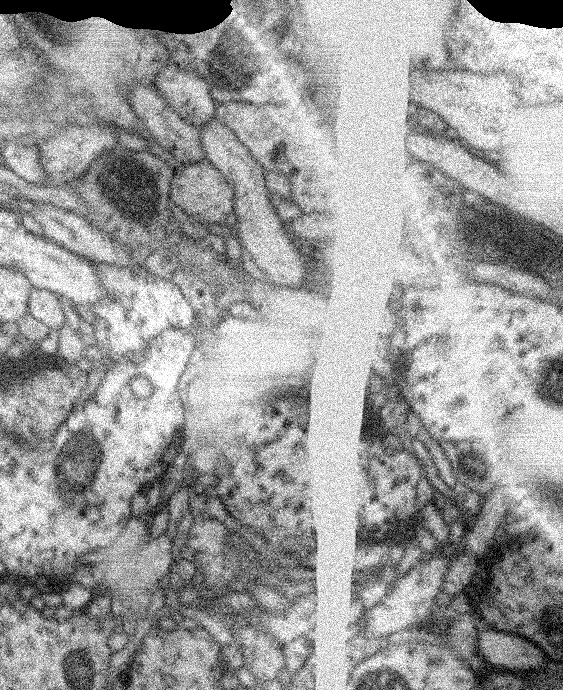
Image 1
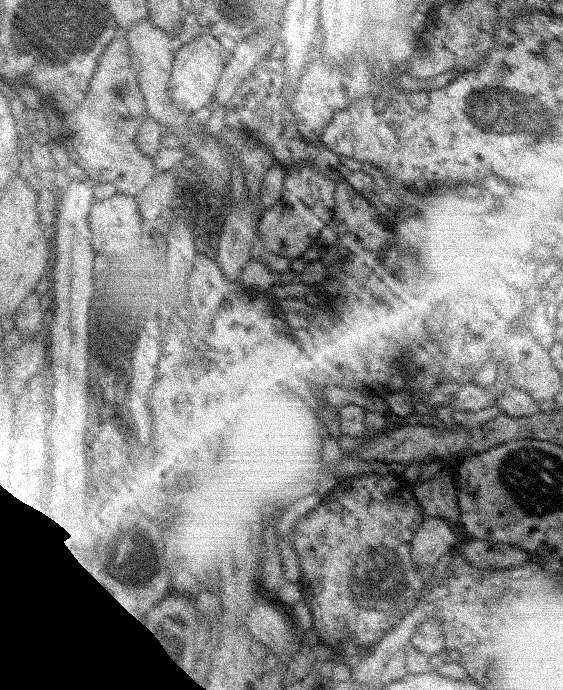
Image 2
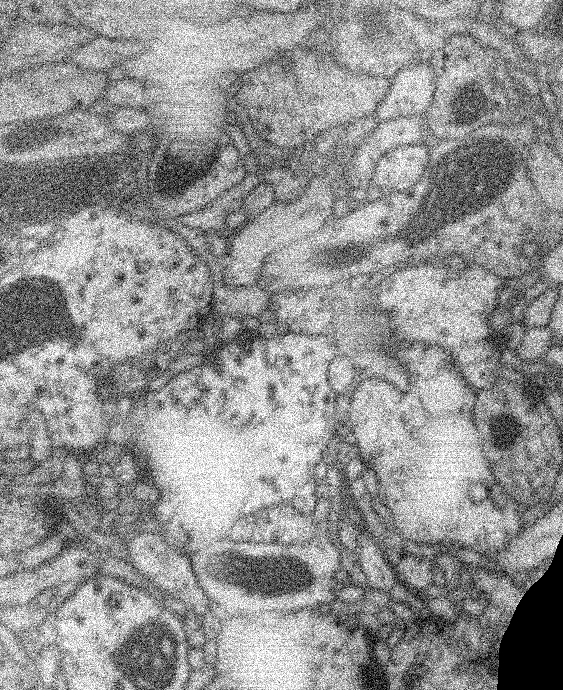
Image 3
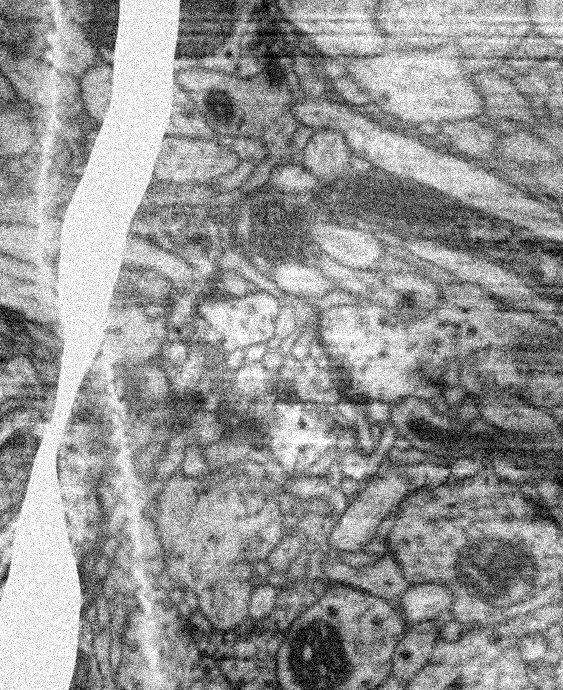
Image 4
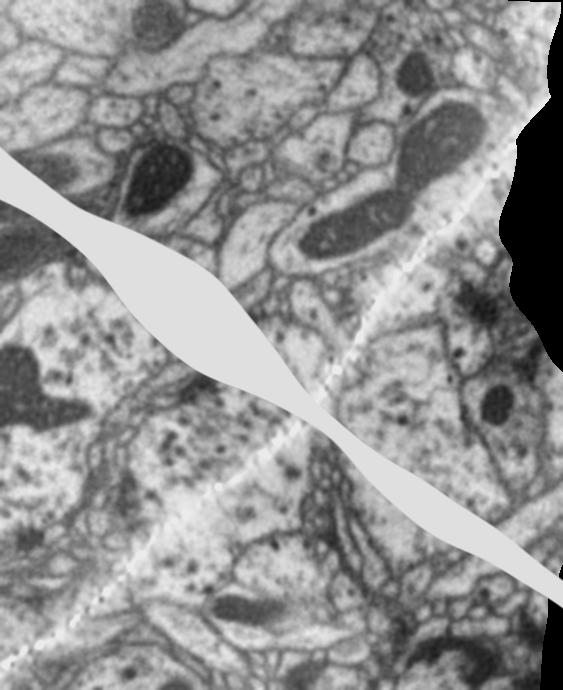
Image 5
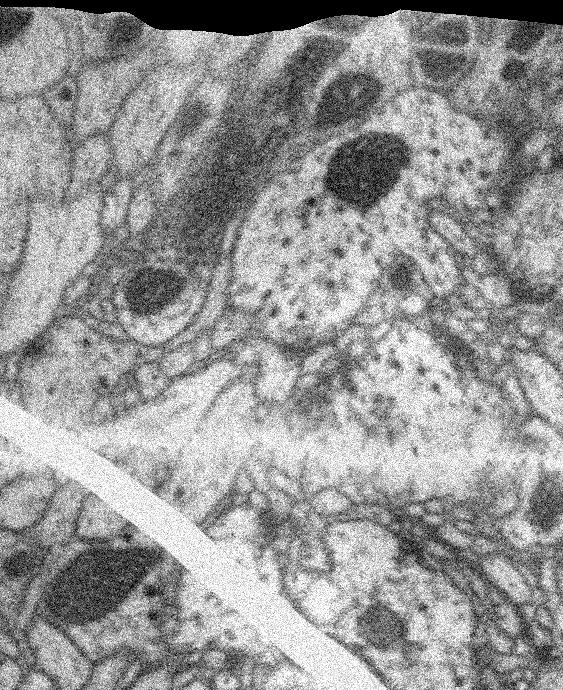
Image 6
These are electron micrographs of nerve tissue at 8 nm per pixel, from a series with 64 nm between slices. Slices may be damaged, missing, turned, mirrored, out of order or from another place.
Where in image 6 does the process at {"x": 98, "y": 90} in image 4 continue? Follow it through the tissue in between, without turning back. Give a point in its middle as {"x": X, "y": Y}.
{"x": 177, "y": 412}

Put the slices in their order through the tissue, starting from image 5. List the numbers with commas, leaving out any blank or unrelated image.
5, 3, 6, 1, 2, 4

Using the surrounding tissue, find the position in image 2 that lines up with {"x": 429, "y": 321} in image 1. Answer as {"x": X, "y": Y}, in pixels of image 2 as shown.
{"x": 213, "y": 286}

